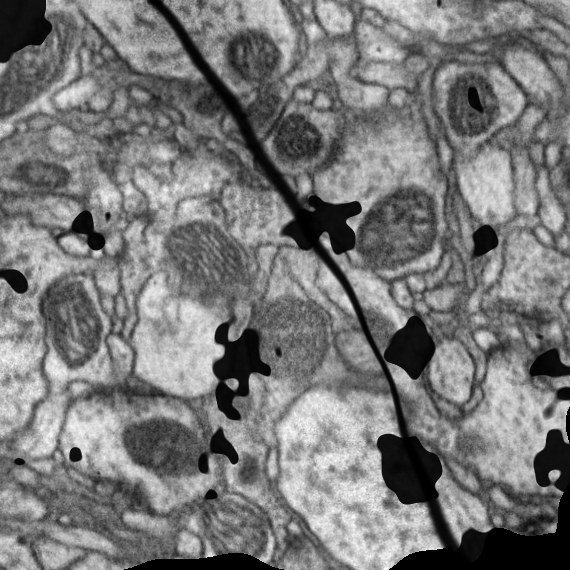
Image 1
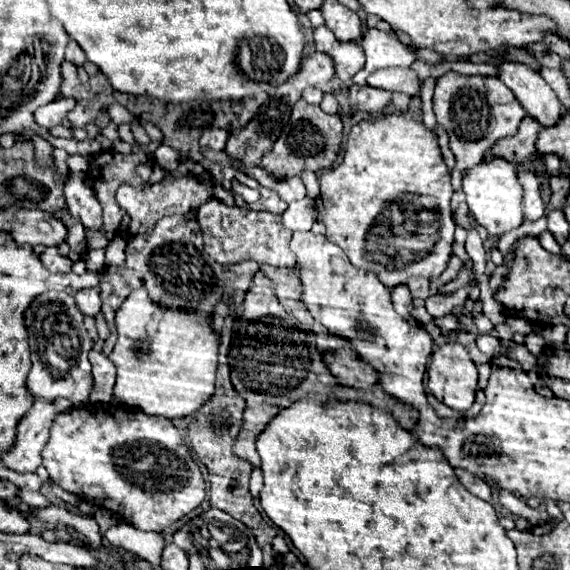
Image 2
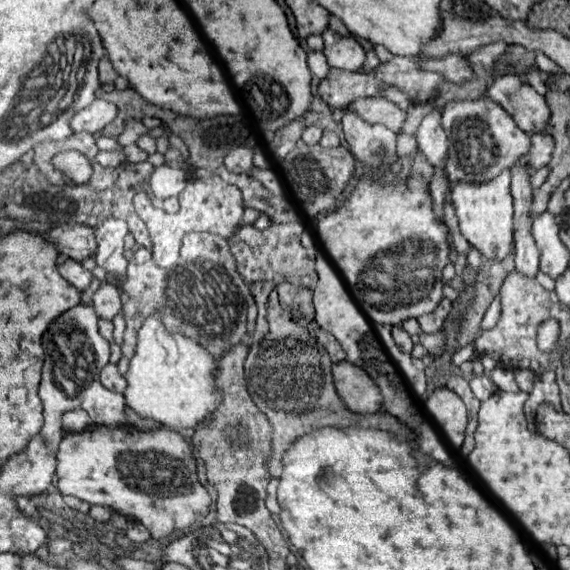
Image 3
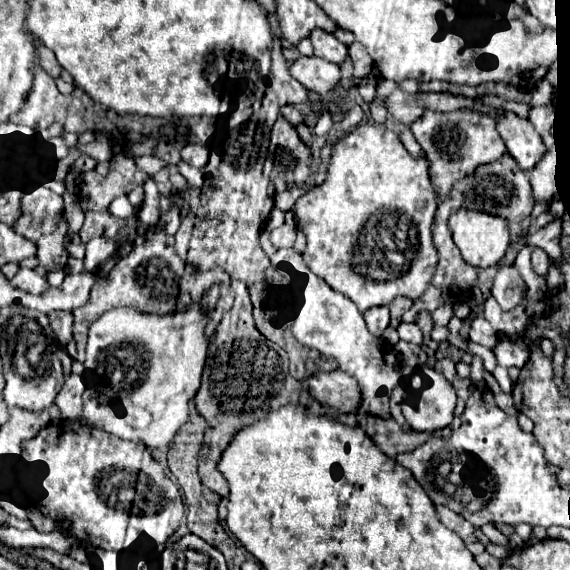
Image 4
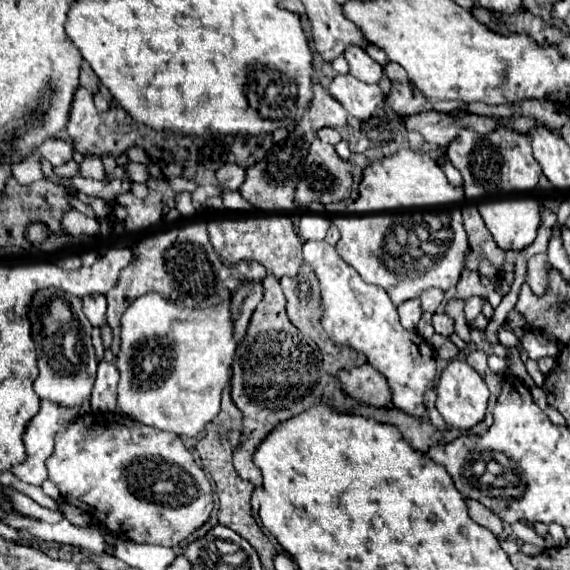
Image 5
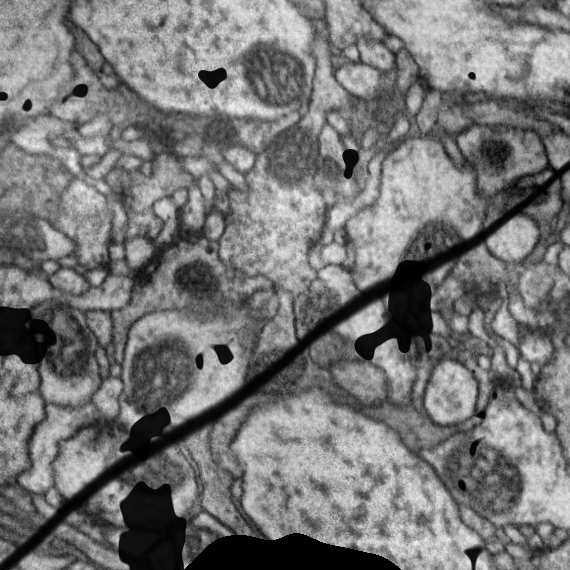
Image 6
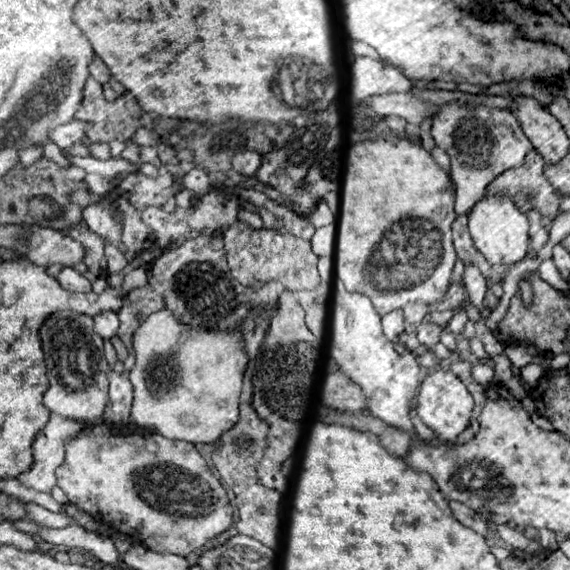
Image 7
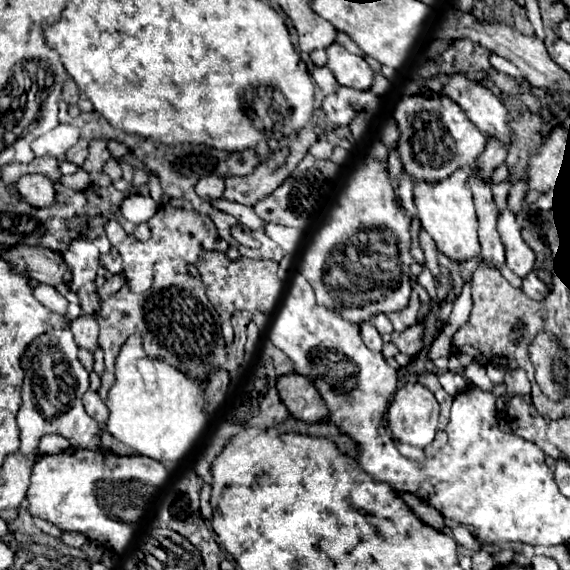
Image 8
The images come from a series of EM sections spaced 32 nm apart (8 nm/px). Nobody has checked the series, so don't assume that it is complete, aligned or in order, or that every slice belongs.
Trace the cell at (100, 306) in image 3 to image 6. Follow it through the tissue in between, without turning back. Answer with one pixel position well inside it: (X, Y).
(100, 324)

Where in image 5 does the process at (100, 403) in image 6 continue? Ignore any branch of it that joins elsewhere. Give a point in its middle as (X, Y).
(104, 396)

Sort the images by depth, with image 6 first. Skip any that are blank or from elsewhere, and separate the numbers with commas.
6, 4, 5, 7, 2, 1, 8, 3

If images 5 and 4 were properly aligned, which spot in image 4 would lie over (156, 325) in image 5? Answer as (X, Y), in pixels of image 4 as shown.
(123, 337)

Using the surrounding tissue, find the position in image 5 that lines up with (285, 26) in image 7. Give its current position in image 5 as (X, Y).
(257, 35)

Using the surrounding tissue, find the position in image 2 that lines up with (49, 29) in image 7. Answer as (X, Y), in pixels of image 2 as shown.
(24, 10)

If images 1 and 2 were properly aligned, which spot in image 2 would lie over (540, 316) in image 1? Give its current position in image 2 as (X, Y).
(543, 322)

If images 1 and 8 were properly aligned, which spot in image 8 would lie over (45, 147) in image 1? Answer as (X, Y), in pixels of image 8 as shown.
(20, 195)

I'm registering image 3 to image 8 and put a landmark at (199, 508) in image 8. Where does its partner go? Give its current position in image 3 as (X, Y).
(265, 503)

